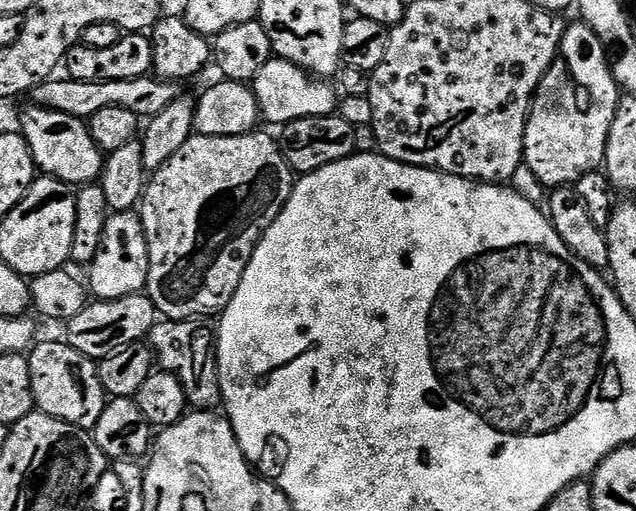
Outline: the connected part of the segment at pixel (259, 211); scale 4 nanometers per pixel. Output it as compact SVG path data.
M253 132L251 134L239 134L238 136L196 134L188 138L186 144L182 144L182 148L178 148L178 152L174 152L174 156L170 156L170 160L166 160L166 164L162 164L162 168L155 170L151 177L147 179L144 187L144 197L140 199L138 207L138 213L144 225L144 235L148 245L148 259L150 260L146 293L152 299L157 311L165 319L207 319L209 317L208 314L216 316L224 311L230 304L234 292L238 292L238 284L242 284L242 276L254 256L254 248L260 242L260 237L270 228L270 224L274 224L274 220L282 212L286 200L290 200L294 185L294 171L284 159L283 154L280 153L279 141L273 135L271 138L268 134L260 133Z

